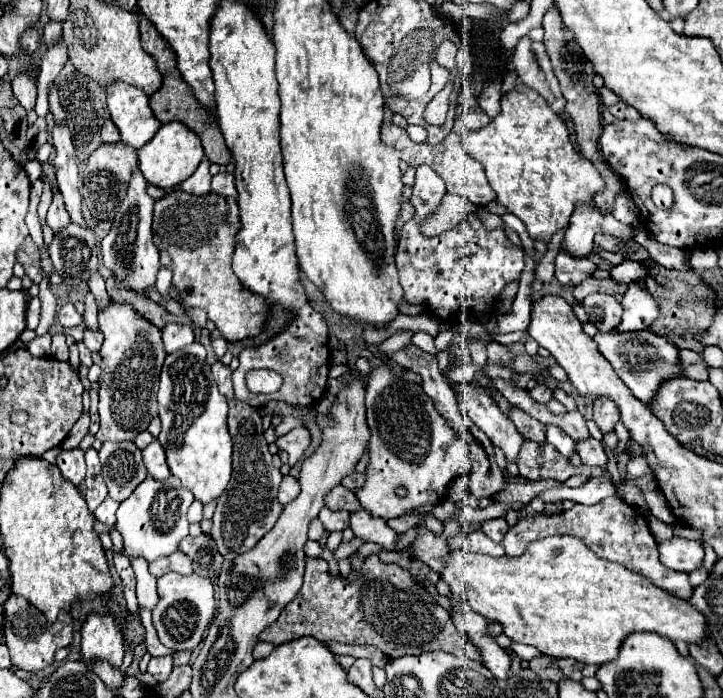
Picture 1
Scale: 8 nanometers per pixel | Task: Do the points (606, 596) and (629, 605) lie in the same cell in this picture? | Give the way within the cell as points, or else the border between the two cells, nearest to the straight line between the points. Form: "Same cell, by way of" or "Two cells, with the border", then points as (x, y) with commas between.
Same cell, by way of (618, 602)

